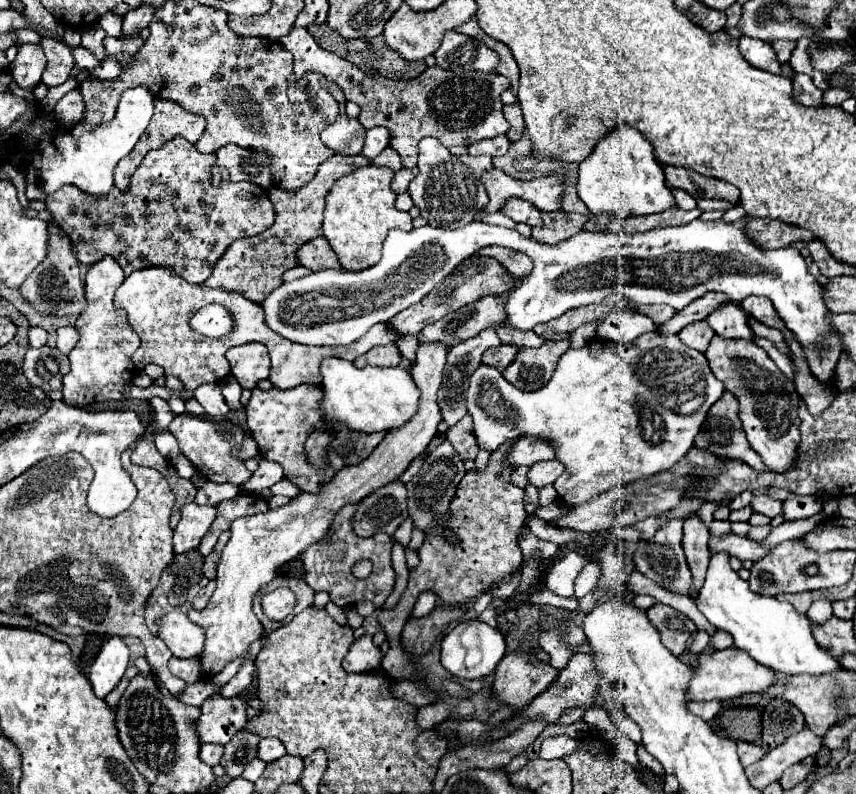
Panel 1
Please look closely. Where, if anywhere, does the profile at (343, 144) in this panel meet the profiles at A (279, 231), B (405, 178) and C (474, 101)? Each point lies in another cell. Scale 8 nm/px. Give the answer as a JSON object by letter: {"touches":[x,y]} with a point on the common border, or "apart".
{"A":{"touches":[348,155]},"B":"apart","C":{"touches":[361,124]}}

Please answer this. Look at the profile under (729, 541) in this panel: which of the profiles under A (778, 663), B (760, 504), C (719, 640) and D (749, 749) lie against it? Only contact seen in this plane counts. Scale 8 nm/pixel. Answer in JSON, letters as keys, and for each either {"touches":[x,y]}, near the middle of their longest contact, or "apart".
{"A":{"touches":[723,550]},"B":"apart","C":"apart","D":"apart"}

